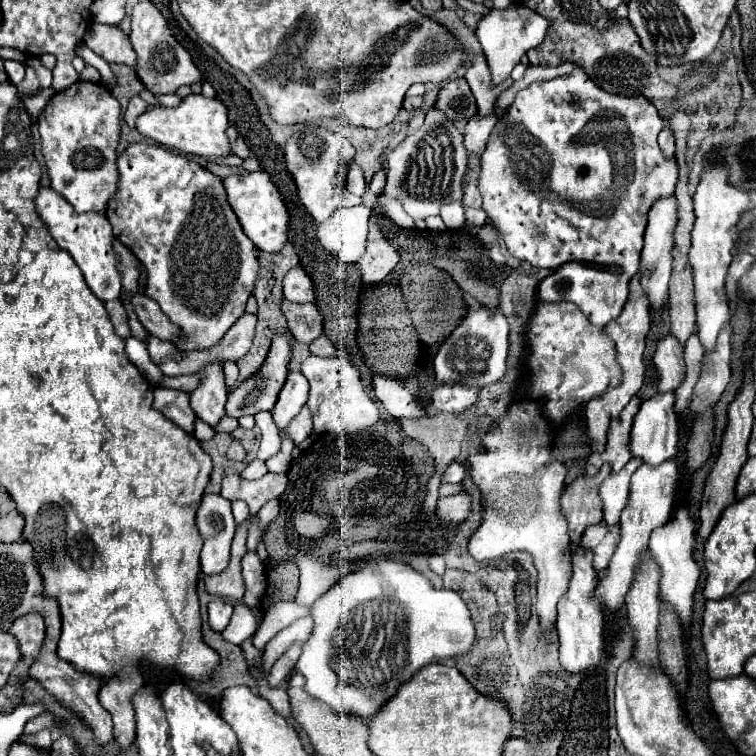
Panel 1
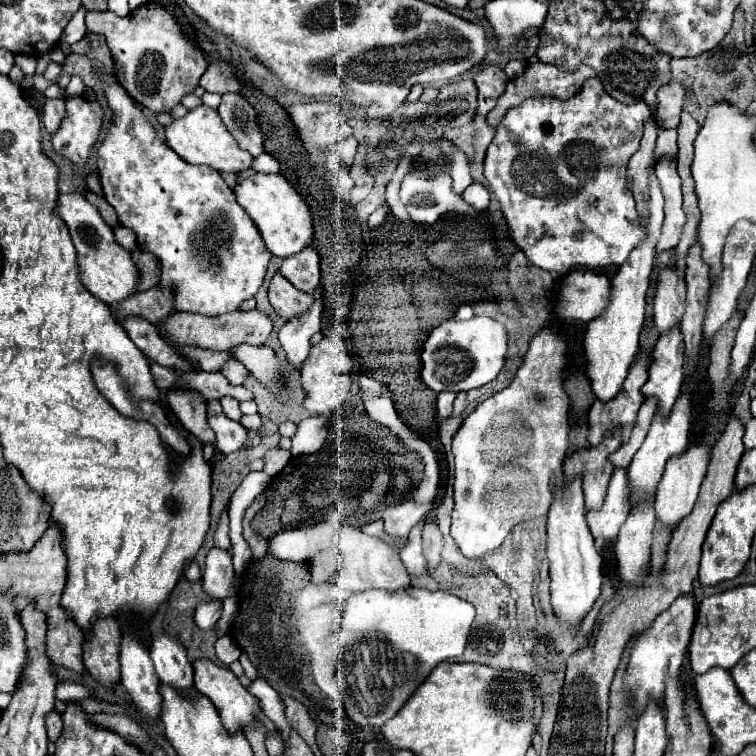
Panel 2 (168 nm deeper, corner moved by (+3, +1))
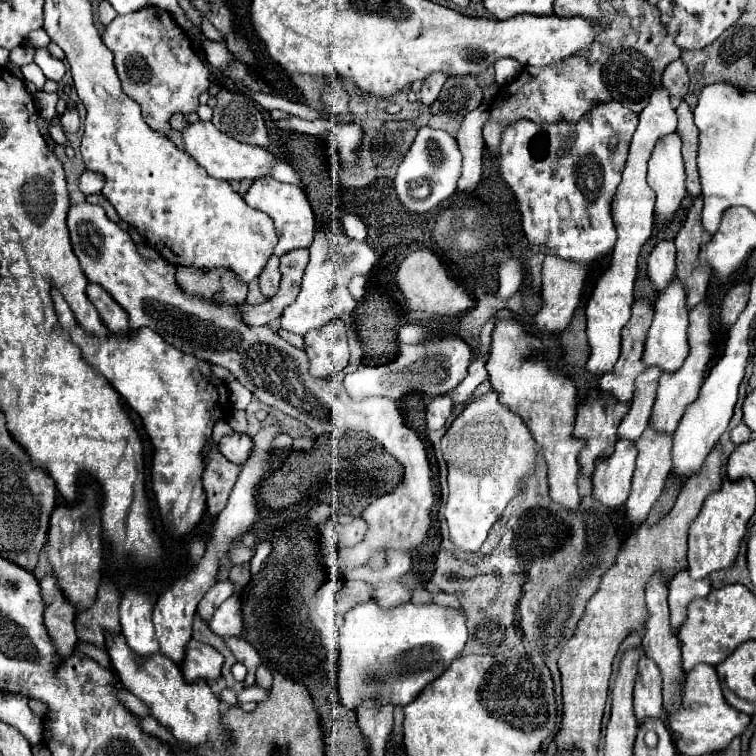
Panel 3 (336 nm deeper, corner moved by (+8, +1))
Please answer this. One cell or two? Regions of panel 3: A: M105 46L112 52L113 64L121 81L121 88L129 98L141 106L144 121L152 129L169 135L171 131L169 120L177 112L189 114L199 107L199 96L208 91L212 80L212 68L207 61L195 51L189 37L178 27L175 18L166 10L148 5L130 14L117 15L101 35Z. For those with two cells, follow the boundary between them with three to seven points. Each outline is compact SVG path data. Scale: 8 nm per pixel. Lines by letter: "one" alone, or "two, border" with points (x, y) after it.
A: one

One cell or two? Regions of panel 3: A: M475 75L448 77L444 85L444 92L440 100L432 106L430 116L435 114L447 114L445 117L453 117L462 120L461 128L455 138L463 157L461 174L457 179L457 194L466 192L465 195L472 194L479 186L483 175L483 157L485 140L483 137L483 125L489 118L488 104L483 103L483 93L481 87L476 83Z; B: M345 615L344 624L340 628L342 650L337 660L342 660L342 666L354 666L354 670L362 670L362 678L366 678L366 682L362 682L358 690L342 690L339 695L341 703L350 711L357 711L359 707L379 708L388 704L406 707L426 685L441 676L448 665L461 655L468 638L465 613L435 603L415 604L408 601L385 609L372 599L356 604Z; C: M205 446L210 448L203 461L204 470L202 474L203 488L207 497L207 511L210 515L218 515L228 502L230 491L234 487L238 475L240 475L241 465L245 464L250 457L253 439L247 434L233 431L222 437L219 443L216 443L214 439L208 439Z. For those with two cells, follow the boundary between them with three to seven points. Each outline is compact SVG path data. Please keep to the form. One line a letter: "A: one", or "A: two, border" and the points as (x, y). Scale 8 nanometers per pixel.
A: two, border (483, 103), (470, 111), (462, 121)
B: one
C: two, border (217, 443), (219, 451), (226, 458), (240, 465)

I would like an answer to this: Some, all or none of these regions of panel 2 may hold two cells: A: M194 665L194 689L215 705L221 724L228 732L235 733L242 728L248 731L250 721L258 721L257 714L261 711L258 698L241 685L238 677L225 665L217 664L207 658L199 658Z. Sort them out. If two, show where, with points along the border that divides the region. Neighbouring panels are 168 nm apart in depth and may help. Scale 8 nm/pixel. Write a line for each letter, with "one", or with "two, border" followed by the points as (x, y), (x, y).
A: one

